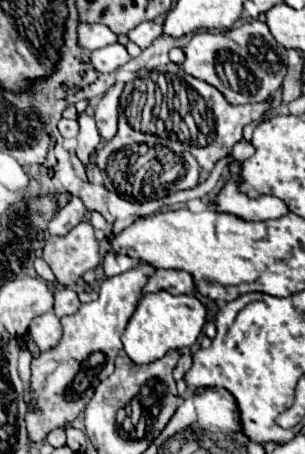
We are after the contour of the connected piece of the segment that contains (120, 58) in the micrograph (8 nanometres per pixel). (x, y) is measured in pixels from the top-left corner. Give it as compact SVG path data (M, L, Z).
M119 42L91 52L91 64L99 72L113 72L113 70L117 70L119 66L123 66L129 60L131 60L131 56L129 56L127 48L123 44L119 44Z

